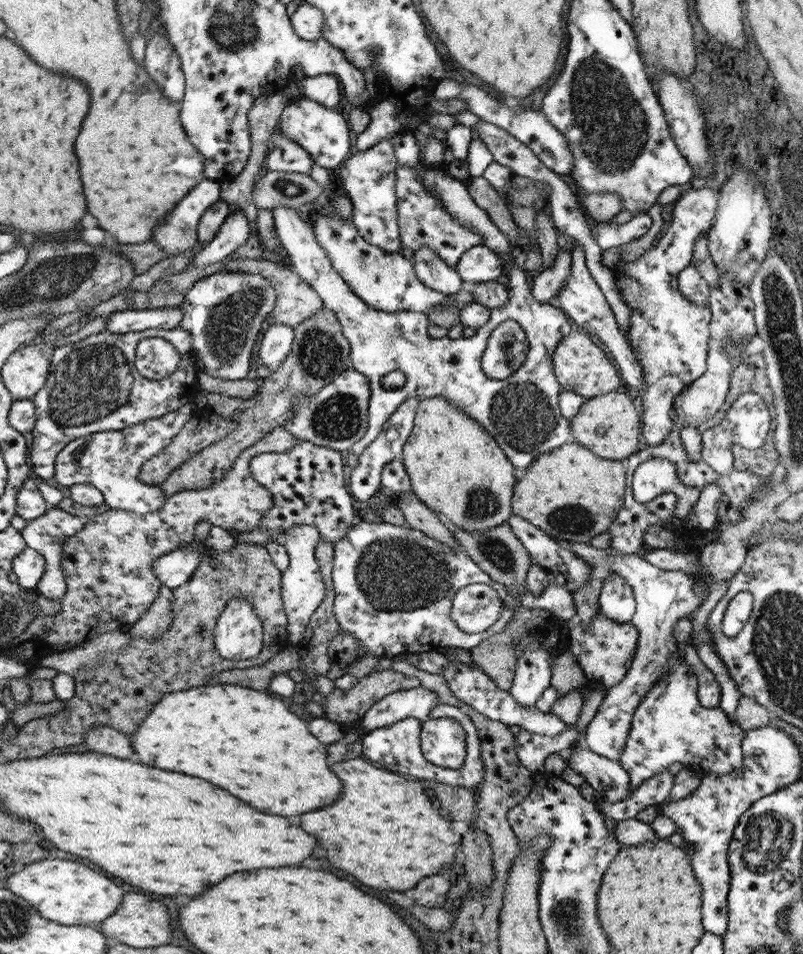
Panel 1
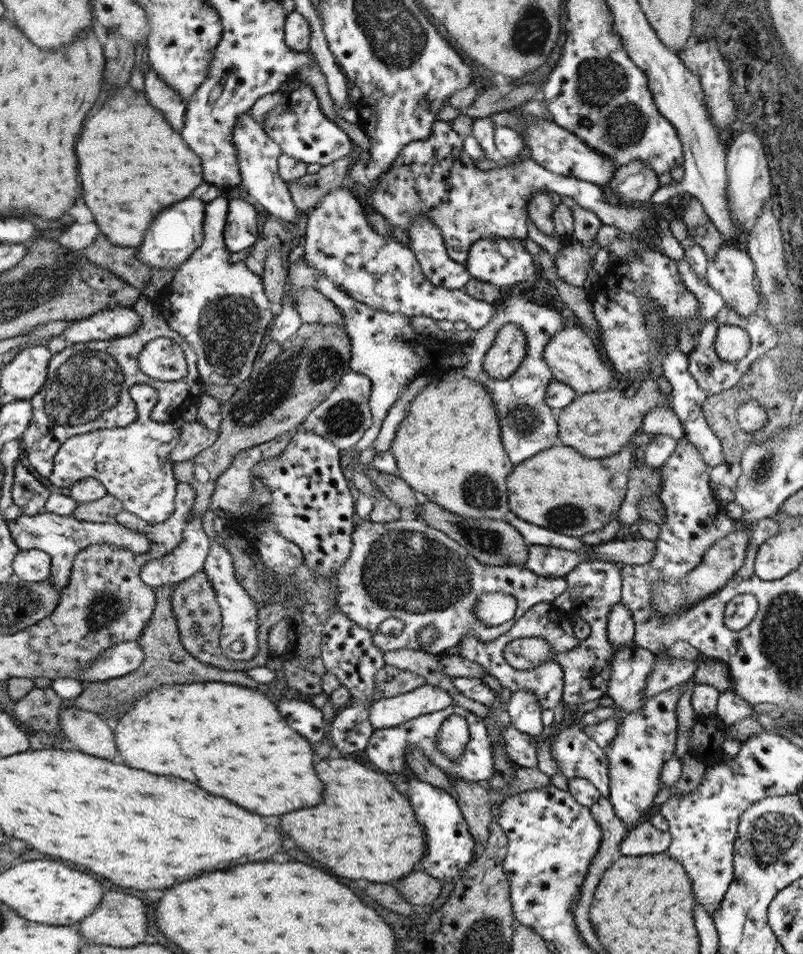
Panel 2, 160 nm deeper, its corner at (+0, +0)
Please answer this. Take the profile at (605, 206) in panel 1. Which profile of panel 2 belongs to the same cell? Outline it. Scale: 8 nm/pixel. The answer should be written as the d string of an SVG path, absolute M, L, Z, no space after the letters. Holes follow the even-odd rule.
M636 159L628 166L618 167L605 189L613 201L628 205L649 201L659 187L655 170Z

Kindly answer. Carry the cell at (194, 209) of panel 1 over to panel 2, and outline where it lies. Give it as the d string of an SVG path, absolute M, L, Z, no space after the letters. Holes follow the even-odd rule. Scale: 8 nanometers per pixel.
M197 197L172 204L162 216L158 216L158 220L154 220L154 228L150 228L145 241L137 246L136 259L155 270L174 269L176 272L203 242L204 215L205 202Z

